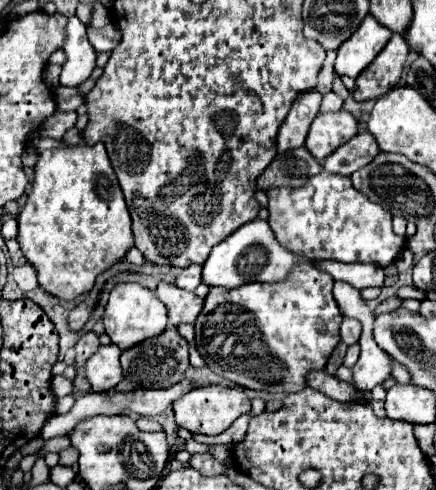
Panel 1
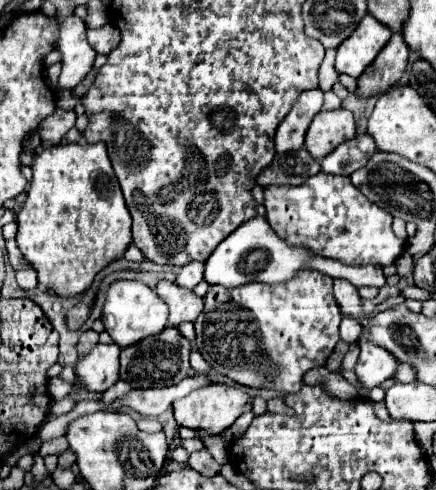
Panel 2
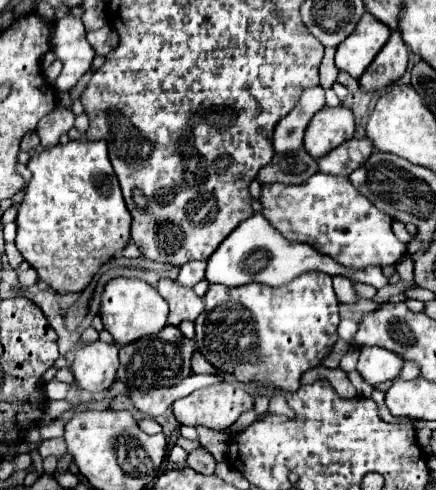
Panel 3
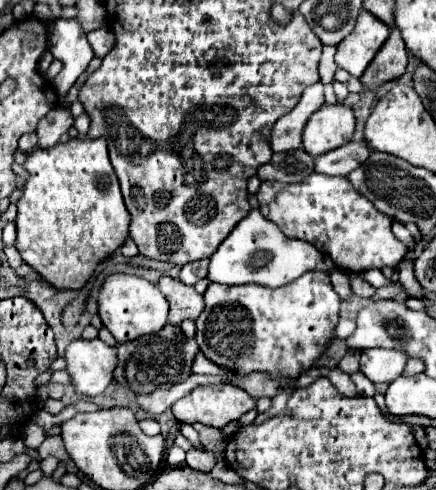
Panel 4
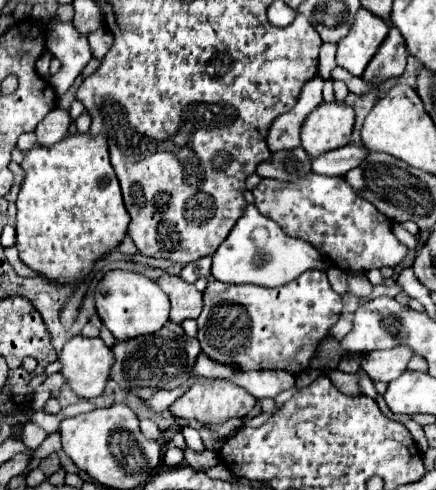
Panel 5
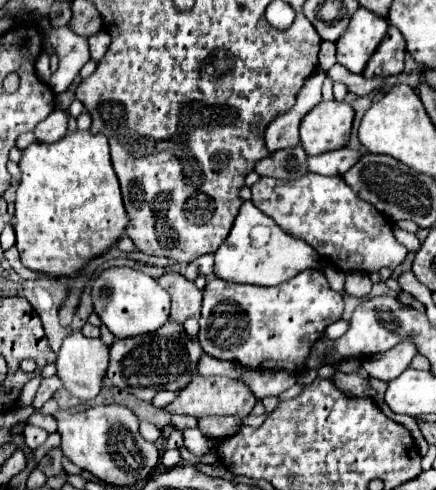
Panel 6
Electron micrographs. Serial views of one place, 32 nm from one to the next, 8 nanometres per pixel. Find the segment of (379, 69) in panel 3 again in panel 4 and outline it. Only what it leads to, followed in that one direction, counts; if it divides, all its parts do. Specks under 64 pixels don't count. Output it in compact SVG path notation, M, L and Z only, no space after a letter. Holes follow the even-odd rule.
M390 28L388 40L382 44L378 54L372 58L372 62L368 64L368 68L364 70L360 80L364 82L364 86L368 90L374 90L388 80L400 78L406 70L406 64L408 64L406 44L404 44L400 32L396 32L396 28Z

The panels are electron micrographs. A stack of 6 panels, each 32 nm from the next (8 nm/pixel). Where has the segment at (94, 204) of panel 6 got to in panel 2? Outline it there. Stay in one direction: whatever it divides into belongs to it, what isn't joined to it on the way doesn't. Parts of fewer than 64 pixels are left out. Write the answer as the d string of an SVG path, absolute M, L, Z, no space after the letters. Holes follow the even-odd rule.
M58 144L34 154L30 164L34 176L30 182L30 190L26 192L26 202L20 208L18 236L16 244L24 258L38 272L38 282L50 288L58 296L74 296L82 294L94 280L94 276L110 264L114 258L122 256L122 252L132 242L130 234L130 212L124 204L120 184L114 176L110 158L106 154L106 144Z

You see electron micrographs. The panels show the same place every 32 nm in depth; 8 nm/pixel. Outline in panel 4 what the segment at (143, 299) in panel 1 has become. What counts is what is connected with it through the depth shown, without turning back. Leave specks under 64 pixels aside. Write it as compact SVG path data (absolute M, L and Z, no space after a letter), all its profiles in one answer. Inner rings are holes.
M116 272L104 280L98 292L98 314L102 318L102 324L118 342L128 342L138 336L162 330L168 320L168 300L160 292L160 288L146 278Z

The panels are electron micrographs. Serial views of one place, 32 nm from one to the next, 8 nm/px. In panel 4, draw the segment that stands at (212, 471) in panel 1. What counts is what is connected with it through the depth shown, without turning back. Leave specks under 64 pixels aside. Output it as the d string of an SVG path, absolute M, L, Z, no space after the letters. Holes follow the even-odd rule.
M188 450L186 452L186 464L194 470L200 470L200 472L210 472L216 464L214 460L214 454L210 450Z

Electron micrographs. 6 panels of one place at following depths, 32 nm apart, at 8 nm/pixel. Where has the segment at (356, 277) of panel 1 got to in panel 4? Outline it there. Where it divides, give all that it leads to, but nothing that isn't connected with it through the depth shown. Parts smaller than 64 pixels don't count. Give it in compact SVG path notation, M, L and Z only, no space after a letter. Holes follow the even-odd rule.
M256 208L248 212L246 218L242 218L230 236L218 246L218 250L210 258L208 268L208 280L236 286L236 284L260 284L268 288L284 286L298 276L302 276L308 270L322 270L332 272L336 266L334 262L318 252L312 244L304 240L292 240L286 238L276 224L272 224L268 218L264 218ZM376 268L366 270L366 272L360 272L360 276L362 276L366 282L370 282L374 288L380 288L380 286L386 286L386 284L388 284L388 280L384 278L384 274L382 274L380 270L376 270Z

